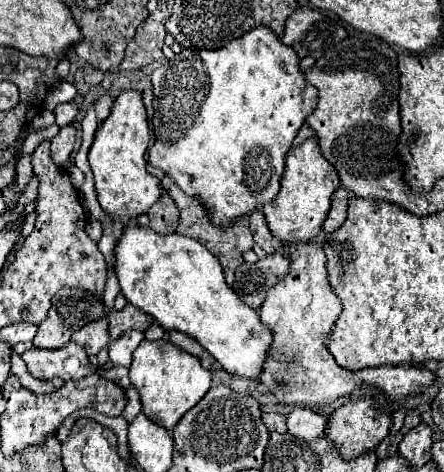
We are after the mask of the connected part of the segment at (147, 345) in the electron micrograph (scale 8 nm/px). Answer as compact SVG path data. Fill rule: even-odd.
M161 338L155 342L143 340L139 344L139 348L133 354L129 378L131 378L131 384L141 394L143 414L151 422L167 430L173 430L175 424L181 420L181 416L189 408L193 408L211 388L211 372L205 370L195 356L173 346L167 338Z

